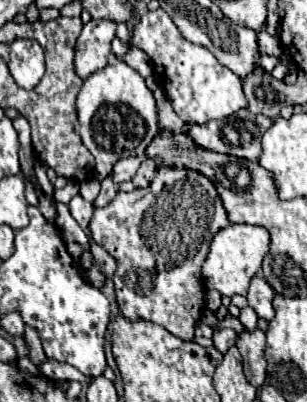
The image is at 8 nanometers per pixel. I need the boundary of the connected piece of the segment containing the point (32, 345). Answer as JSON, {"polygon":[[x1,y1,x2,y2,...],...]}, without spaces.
{"polygon":[[26,325,24,337,29,345,30,360,35,366,39,366,46,361,47,357,43,351,38,332,36,332,36,330,34,330,34,328,32,328,31,326]]}

